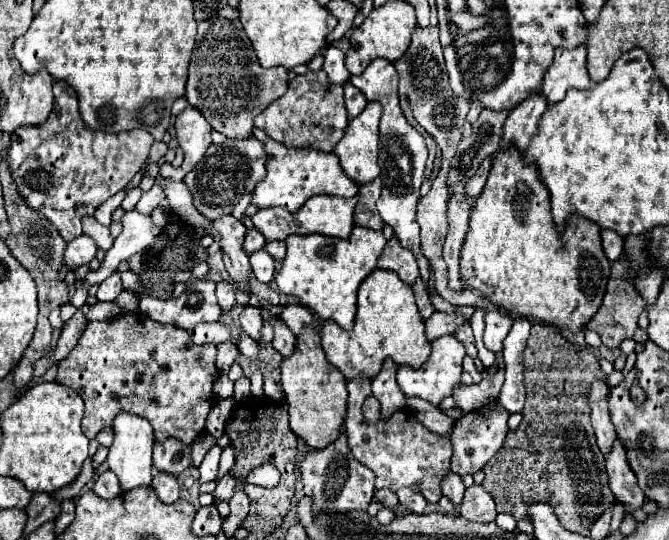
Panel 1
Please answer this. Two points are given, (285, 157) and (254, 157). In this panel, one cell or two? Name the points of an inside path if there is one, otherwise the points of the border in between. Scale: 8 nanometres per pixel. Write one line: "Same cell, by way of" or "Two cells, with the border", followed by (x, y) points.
Two cells, with the border (251, 195), (256, 189), (256, 184), (265, 178), (267, 160), (264, 145), (253, 135)

